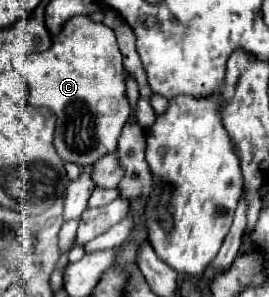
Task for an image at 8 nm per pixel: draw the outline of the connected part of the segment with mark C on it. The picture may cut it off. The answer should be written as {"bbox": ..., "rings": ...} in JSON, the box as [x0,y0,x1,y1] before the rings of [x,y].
{"bbox":[18,16,130,166],"rings":[[[74,16],[52,38],[50,50],[28,54],[18,70],[26,76],[30,88],[28,102],[50,108],[56,114],[54,148],[64,162],[86,166],[116,150],[130,106],[122,76],[122,54],[112,28],[94,22],[90,16]]]}

